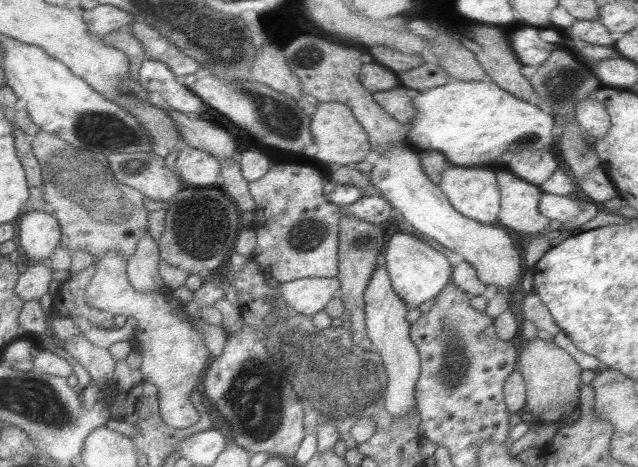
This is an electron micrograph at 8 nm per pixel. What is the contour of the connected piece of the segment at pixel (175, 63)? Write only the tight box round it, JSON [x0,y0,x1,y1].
[123,20,199,78]

